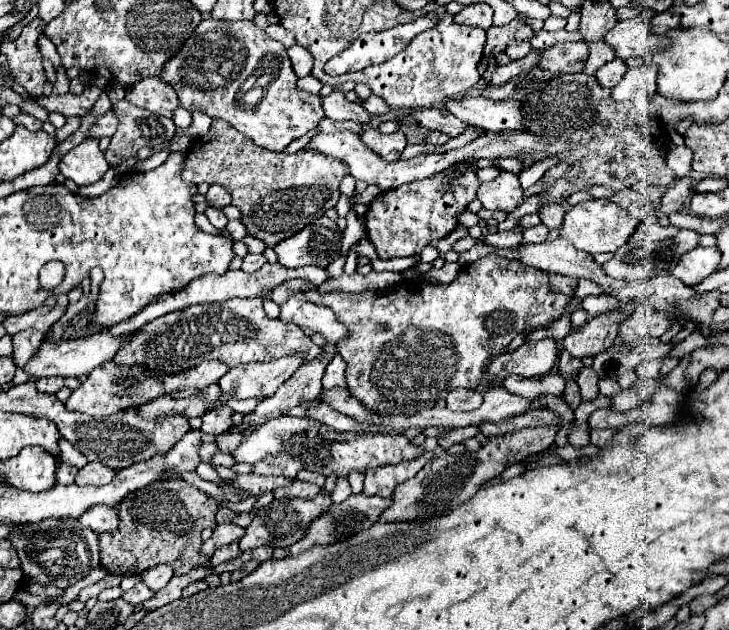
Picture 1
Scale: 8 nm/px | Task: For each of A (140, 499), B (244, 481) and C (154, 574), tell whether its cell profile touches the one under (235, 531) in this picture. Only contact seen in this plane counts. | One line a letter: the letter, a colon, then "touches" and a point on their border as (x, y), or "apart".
A: touches (202, 552)
B: apart
C: apart

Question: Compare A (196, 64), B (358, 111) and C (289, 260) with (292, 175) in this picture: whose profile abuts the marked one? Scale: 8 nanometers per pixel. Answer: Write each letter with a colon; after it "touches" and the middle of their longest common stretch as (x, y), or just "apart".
A: touches (247, 135)
B: apart
C: touches (298, 231)

